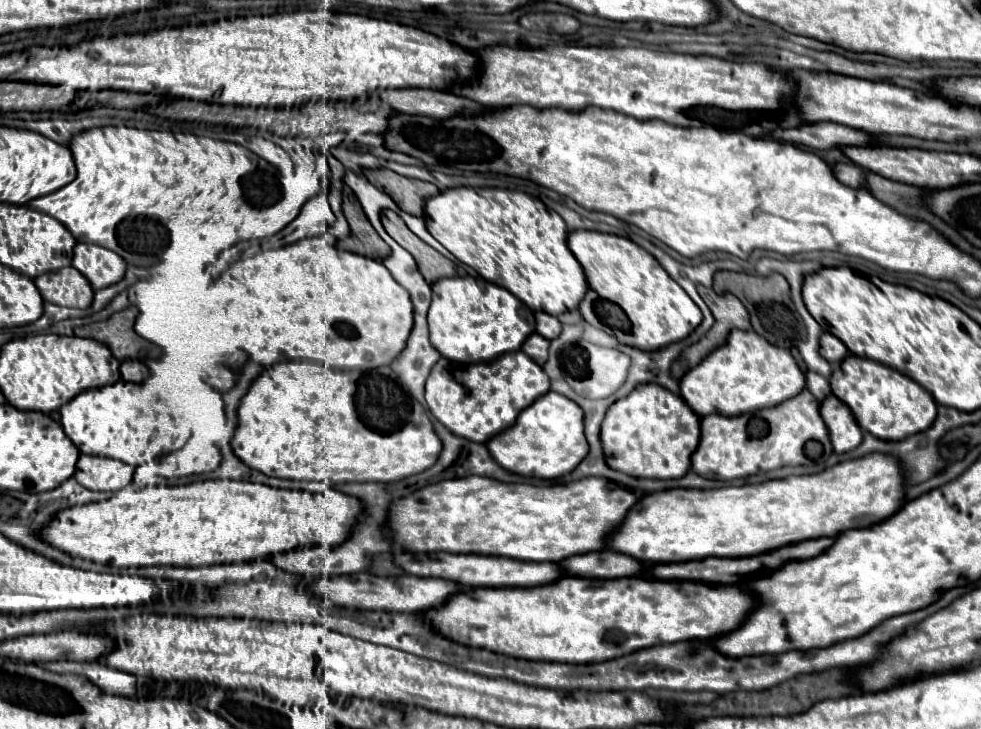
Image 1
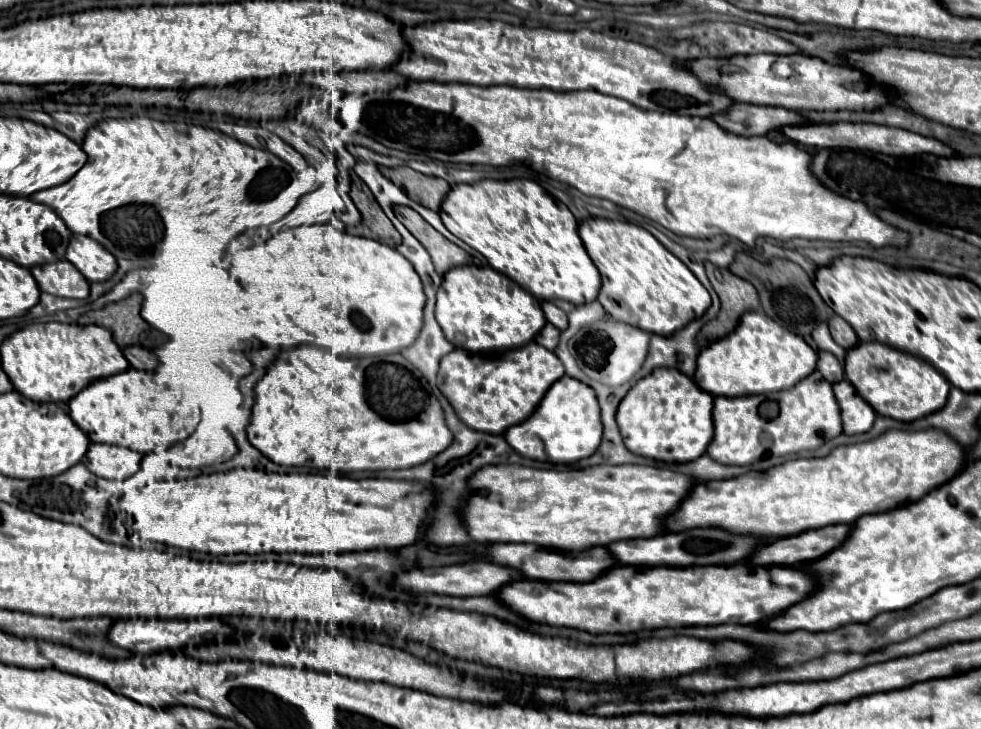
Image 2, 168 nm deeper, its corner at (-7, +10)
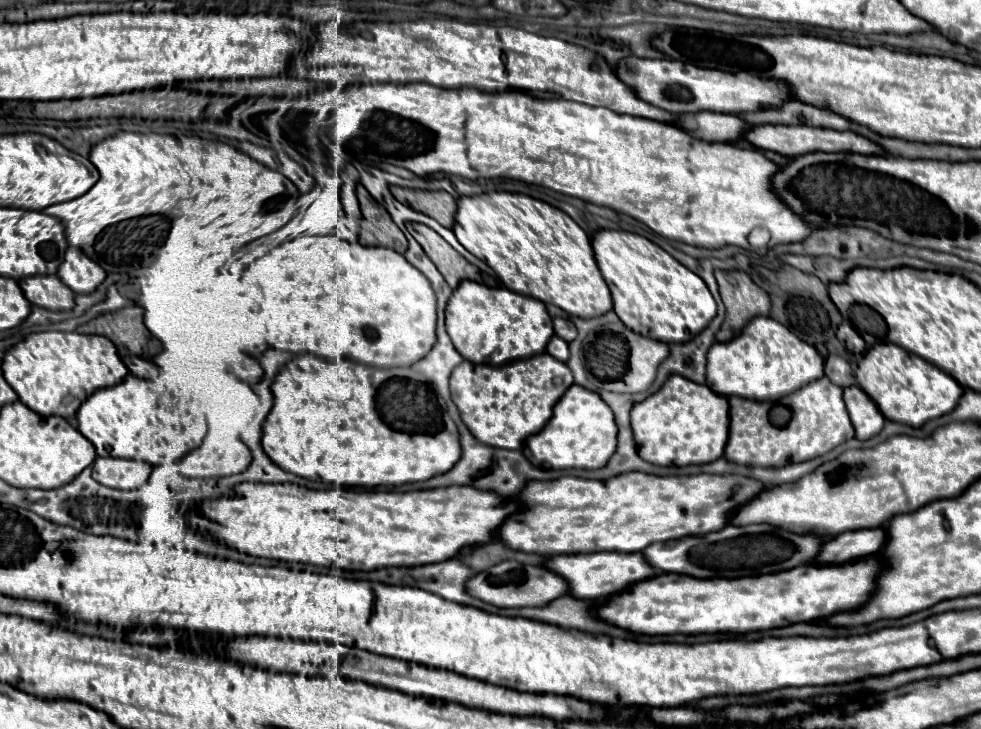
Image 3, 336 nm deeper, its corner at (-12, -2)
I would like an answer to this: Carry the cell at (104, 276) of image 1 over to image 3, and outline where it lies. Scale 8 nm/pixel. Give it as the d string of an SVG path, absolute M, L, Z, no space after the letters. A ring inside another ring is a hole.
M68 248L64 262L58 266L58 278L72 288L74 294L94 292L106 278L106 272L78 248Z

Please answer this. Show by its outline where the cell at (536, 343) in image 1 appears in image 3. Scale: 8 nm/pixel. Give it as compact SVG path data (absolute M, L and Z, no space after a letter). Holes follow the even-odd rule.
M552 336L552 340L548 342L546 352L548 352L550 356L558 358L560 362L566 362L566 360L568 360L568 344L566 344L562 338L558 338L558 336Z

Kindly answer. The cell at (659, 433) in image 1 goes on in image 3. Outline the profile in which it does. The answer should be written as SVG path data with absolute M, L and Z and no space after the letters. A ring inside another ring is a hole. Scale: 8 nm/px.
M670 376L660 392L636 404L630 416L638 454L652 464L704 464L724 454L724 444L728 442L728 398L716 396L708 386L684 380L684 376Z

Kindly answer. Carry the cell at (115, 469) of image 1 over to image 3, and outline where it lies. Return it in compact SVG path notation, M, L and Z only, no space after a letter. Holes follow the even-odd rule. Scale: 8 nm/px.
M96 458L94 462L94 480L110 488L132 490L140 488L152 472L152 466L138 460L124 458Z

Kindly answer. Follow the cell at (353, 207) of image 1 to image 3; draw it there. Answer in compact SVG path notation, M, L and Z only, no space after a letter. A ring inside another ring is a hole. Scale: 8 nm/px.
M362 184L356 186L356 194L362 208L362 218L366 222L366 224L360 224L360 244L384 246L404 254L408 248L408 240L402 234L402 230L394 224L386 208L378 204Z

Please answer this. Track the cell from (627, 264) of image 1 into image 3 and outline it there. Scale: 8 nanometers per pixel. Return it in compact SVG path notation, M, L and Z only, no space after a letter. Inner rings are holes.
M598 230L592 236L592 246L612 292L614 312L634 332L666 344L688 342L716 316L716 302L704 280L648 238L622 230Z

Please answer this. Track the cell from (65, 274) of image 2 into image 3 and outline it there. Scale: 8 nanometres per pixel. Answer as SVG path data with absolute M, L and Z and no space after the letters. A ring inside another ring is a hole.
M28 276L18 280L30 304L46 310L72 310L74 292L58 276Z

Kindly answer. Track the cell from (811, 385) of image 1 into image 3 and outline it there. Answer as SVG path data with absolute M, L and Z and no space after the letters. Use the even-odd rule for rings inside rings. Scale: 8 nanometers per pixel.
M828 356L826 362L824 362L824 372L826 376L840 388L846 388L846 386L852 386L856 384L856 378L854 378L854 370L852 366L848 364L848 360L844 360L842 356Z

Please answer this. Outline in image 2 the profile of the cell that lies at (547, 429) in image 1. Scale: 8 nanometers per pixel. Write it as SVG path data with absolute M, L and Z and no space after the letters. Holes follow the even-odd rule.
M563 376L563 380L557 380L551 386L551 392L543 396L543 404L539 404L539 408L527 420L523 420L523 424L515 424L515 428L509 428L503 436L511 448L525 458L575 462L597 450L601 444L601 434L603 426L595 392L587 384Z

